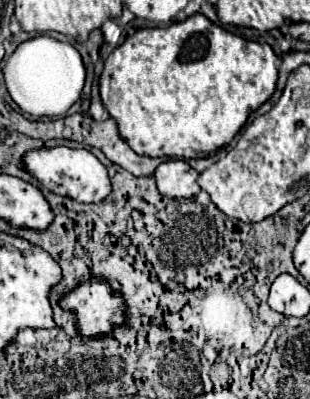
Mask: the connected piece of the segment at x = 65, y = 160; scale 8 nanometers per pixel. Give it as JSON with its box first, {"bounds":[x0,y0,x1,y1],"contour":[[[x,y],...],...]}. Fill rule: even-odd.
{"bounds":[22,145,112,203],"contour":[[[64,145],[32,149],[22,155],[22,169],[36,177],[46,189],[54,191],[56,195],[64,195],[80,203],[100,203],[112,191],[106,167],[88,149],[70,149]]]}

